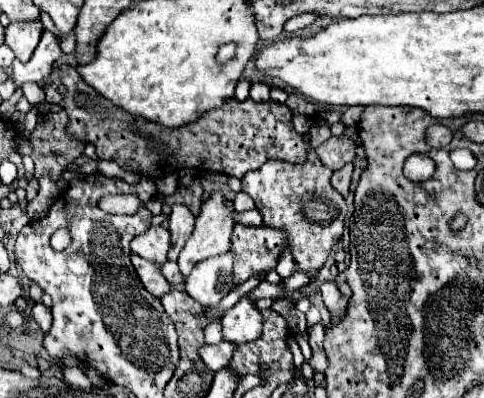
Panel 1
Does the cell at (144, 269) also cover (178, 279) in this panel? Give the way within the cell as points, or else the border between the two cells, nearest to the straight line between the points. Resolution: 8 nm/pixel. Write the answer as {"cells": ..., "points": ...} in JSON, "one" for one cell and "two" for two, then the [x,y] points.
{"cells":"two","points":[[159,267],[162,276],[164,276],[164,278],[169,282],[169,285],[172,285],[174,288]]}

